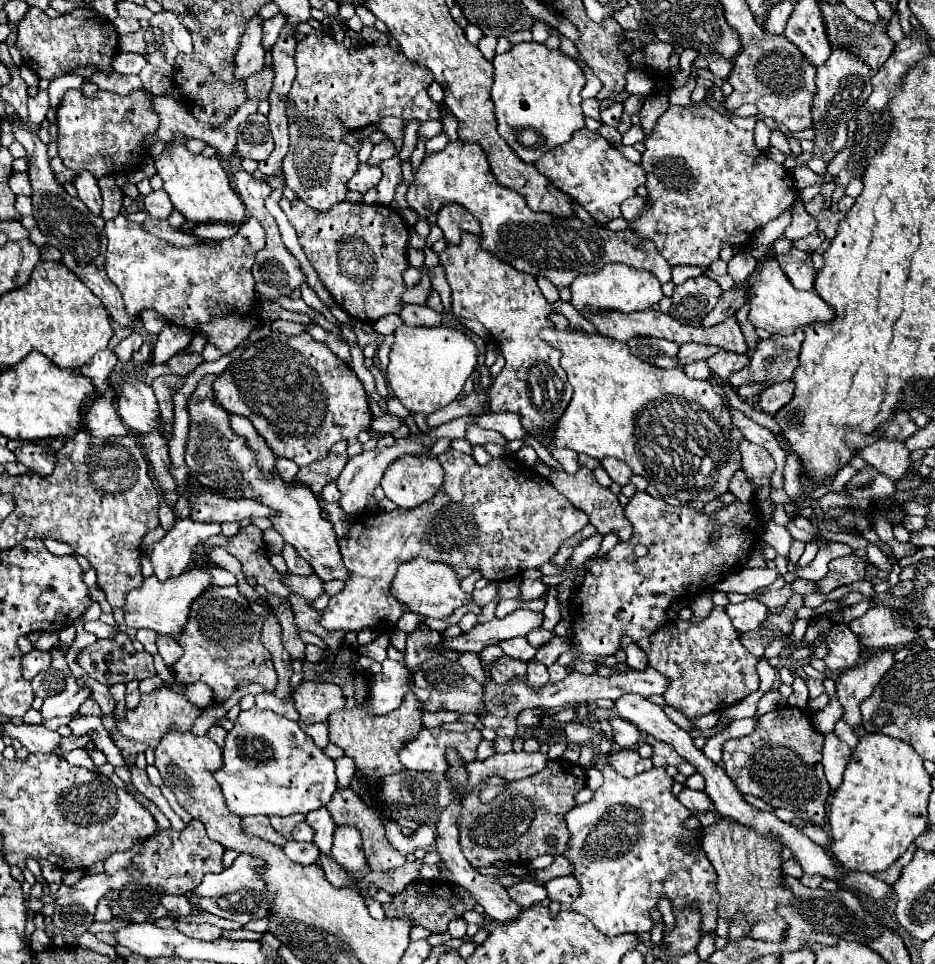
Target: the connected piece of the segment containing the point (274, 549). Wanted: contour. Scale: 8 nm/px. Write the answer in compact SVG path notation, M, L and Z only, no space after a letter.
M268 529L268 531L264 533L264 541L266 541L266 545L268 545L270 553L280 555L280 551L282 551L282 547L284 547L284 539L282 539L282 535L280 535L278 531Z

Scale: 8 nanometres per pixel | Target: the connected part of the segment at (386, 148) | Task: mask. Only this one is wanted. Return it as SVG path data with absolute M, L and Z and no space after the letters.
M386 139L386 141L382 141L380 145L374 145L374 149L372 149L372 155L370 155L370 159L368 159L368 165L378 165L380 161L384 161L384 159L390 159L392 157L392 153L394 153L394 145L392 145L392 141L390 139Z

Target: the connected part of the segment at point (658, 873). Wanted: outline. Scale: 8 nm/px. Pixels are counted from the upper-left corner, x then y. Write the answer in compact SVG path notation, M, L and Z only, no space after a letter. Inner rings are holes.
M610 765L602 767L604 785L594 793L592 801L584 805L576 805L566 813L566 823L572 833L568 851L564 853L574 861L574 877L582 885L582 895L570 905L572 911L586 915L602 933L620 935L620 933L644 933L650 931L654 921L650 919L650 911L656 909L656 903L662 895L666 895L672 907L684 909L694 905L702 913L702 933L716 929L716 873L710 865L704 849L700 847L698 829L688 831L682 823L690 817L690 811L672 795L672 779L662 767L652 767L642 775L634 775L632 779L614 773ZM692 843L698 845L694 853L682 853L682 845Z

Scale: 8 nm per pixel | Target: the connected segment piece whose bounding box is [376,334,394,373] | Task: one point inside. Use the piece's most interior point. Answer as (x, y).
(383, 350)

